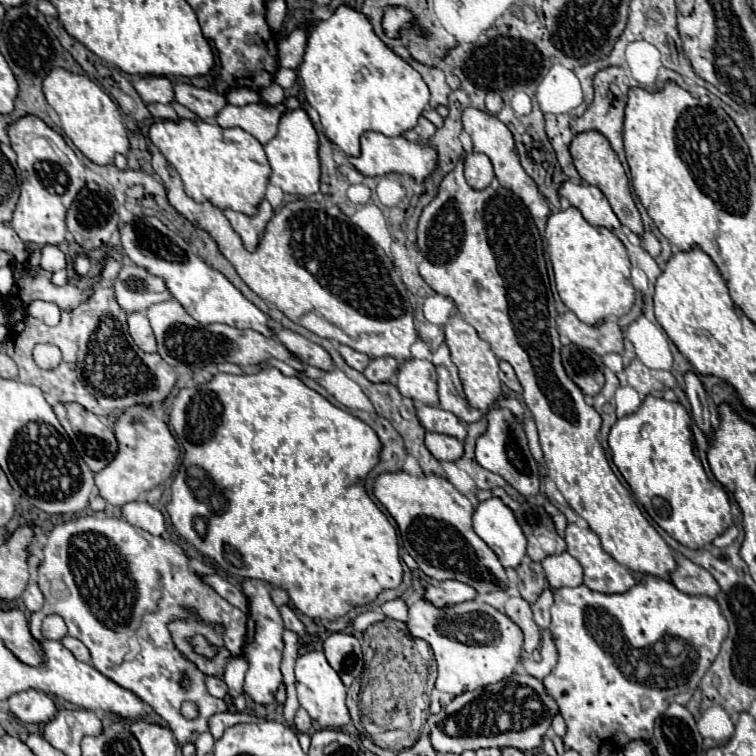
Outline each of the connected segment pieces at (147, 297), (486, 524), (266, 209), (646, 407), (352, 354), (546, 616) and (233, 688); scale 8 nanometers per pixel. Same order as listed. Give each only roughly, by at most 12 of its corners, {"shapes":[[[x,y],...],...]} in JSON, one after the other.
{"shapes":[[[130,260],[114,280],[126,312],[170,300],[166,282]],[[496,496],[478,504],[474,532],[516,568],[526,536]],[[266,198],[254,216],[224,210],[248,250],[256,248],[274,210]],[[646,396],[608,434],[650,518],[702,548],[732,524],[680,402]],[[350,346],[338,348],[346,364],[358,372],[368,366],[366,354],[352,350]],[[544,590],[532,604],[534,622],[540,628],[550,626],[552,590]],[[246,658],[228,662],[224,680],[230,698],[242,692]]]}

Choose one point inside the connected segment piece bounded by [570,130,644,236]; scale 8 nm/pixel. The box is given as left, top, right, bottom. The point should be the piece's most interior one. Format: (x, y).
(597, 164)

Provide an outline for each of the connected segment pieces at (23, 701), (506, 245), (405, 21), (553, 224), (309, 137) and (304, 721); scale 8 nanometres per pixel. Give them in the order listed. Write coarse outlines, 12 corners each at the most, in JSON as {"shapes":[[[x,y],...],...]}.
{"shapes":[[[40,690],[8,698],[10,712],[24,724],[46,724],[56,704]],[[464,159],[422,210],[420,276],[514,368],[548,478],[634,572],[670,546],[560,360],[530,210]],[[386,8],[384,30],[390,38],[410,28],[412,14],[406,8]],[[580,210],[548,216],[567,311],[588,326],[634,302],[624,244]],[[302,108],[284,112],[264,146],[270,184],[320,190],[318,134]],[[304,708],[296,712],[296,728],[308,732],[312,718]]]}

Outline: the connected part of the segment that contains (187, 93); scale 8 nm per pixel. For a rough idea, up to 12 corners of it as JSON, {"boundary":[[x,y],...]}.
{"boundary":[[186,82],[174,86],[174,100],[202,120],[214,120],[228,104],[224,94]]}

